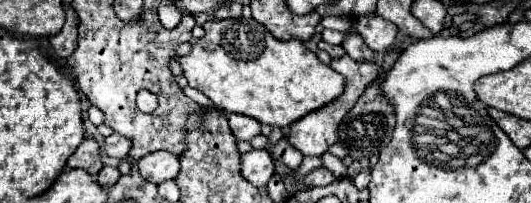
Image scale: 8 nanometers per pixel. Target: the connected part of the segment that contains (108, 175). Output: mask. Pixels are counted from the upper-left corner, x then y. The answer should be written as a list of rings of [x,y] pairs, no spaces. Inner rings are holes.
[[[102,167],[96,181],[102,185],[102,187],[108,187],[108,185],[114,185],[116,181],[120,179],[120,173],[116,167]]]

